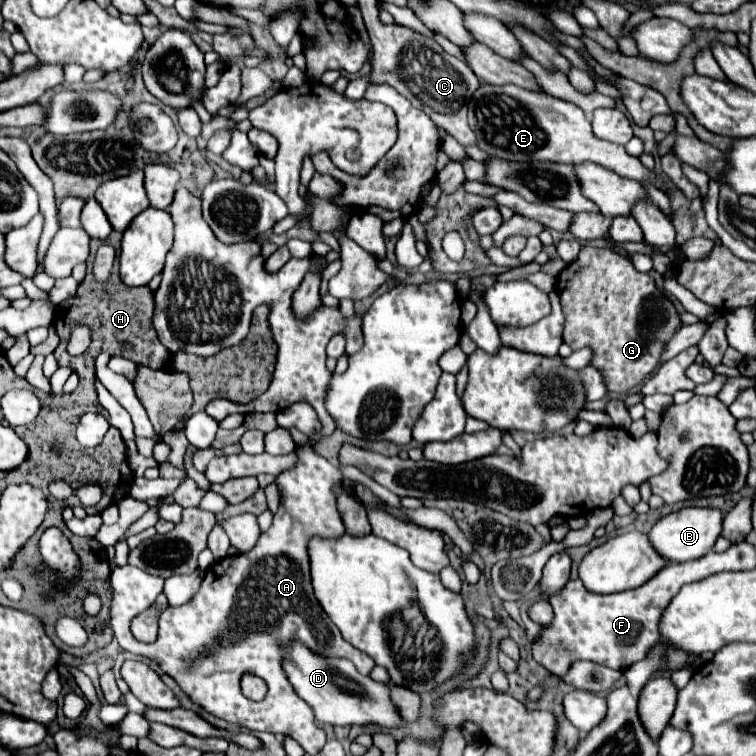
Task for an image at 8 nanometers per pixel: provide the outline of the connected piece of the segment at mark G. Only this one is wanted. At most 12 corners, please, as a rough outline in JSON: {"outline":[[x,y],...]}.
{"outline":[[583,246],[559,274],[563,340],[613,396],[683,324],[647,272]]}

